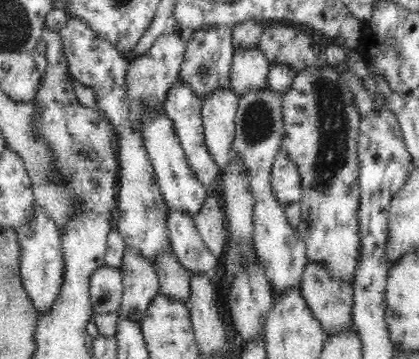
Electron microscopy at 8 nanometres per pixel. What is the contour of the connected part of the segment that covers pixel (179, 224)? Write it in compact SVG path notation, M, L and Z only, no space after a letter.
M170 209L167 216L167 233L171 248L188 272L213 276L218 257L210 252L197 231L194 219L180 209Z

